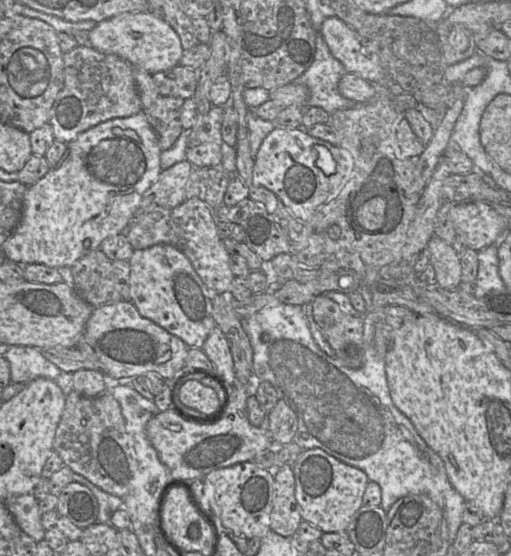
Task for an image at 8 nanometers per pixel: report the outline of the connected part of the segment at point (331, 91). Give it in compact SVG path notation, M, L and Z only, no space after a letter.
M318 34L312 64L292 83L305 85L309 89L305 108L320 107L331 114L358 104L339 93L338 83L346 73L342 63L331 54L324 39Z

